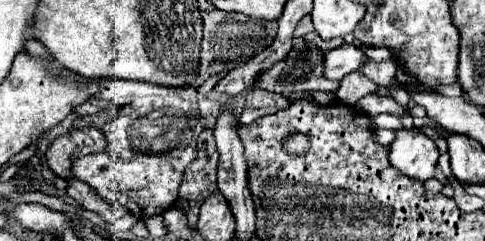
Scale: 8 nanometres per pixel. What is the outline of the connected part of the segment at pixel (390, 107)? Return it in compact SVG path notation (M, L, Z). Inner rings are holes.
M366 95L366 97L362 97L358 103L356 103L366 115L380 115L380 113L390 113L390 115L394 115L394 117L398 117L398 119L404 119L404 117L408 117L410 115L410 111L408 111L408 107L404 107L404 105L400 105L394 97L380 97L380 95Z

